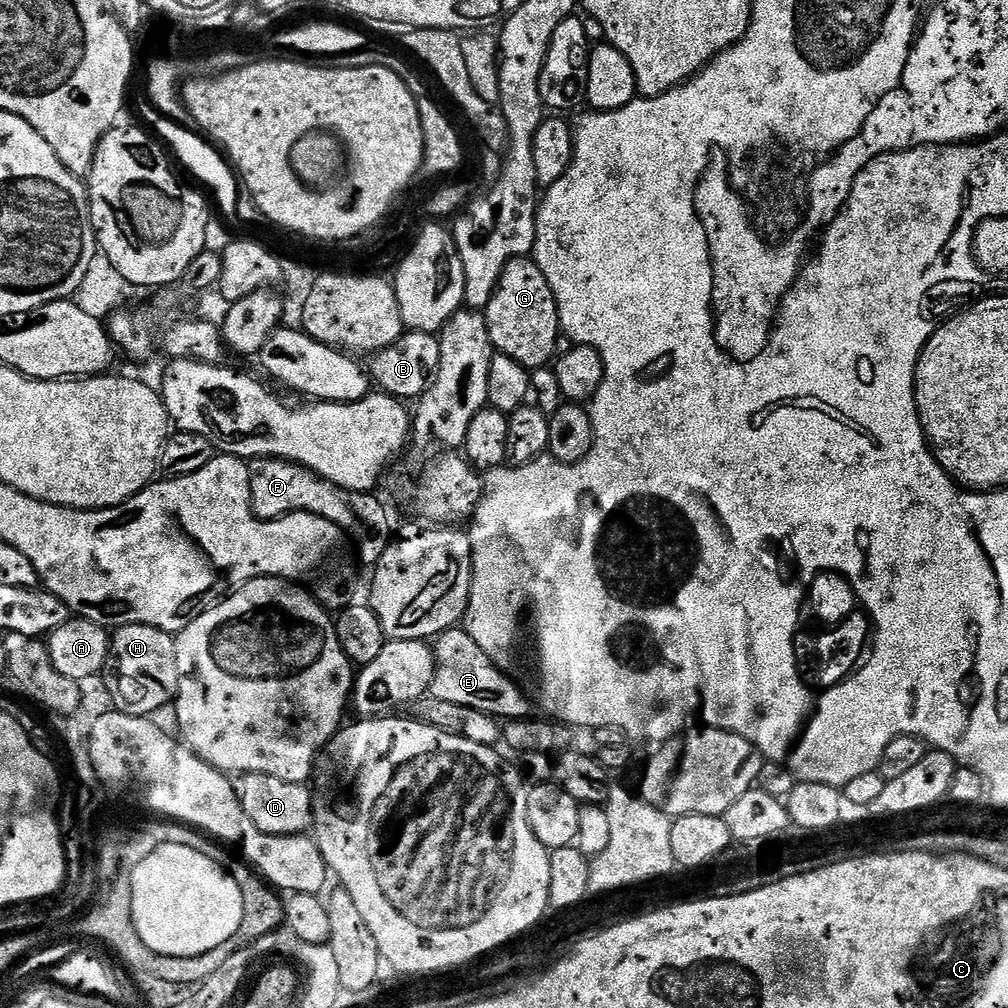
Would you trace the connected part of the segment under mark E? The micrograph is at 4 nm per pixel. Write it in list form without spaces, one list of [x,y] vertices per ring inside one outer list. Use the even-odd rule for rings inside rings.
[[[463,627],[447,628],[434,640],[436,669],[430,689],[433,700],[455,702],[457,706],[470,706],[470,710],[482,710],[482,714],[495,716],[501,722],[522,720],[533,715],[528,696],[508,677],[509,673],[496,664],[474,642],[474,638]]]

